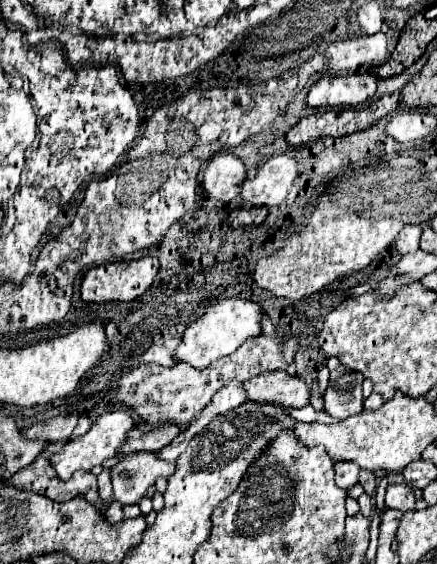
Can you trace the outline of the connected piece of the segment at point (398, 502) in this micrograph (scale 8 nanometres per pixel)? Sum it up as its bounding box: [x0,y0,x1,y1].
[386,485,416,511]

